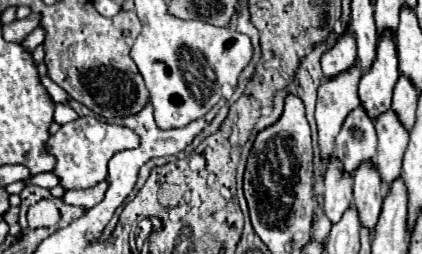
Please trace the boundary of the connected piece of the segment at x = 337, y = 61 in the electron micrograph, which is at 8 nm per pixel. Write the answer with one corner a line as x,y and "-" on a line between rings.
346,32
338,44
322,56
322,72
326,78
334,78
356,66
356,42
350,32

